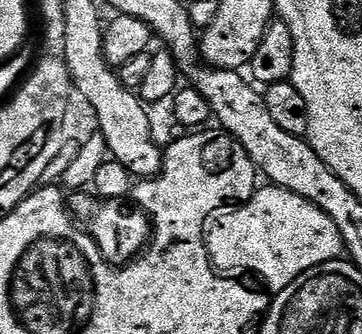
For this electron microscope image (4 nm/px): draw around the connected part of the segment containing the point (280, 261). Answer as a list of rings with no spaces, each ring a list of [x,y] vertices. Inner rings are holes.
[[[257,187],[251,199],[225,211],[219,219],[206,232],[208,256],[213,267],[224,274],[235,273],[235,268],[245,268],[261,276],[272,290],[290,286],[290,282],[296,281],[306,270],[314,270],[314,266],[341,259],[345,251],[345,242],[331,218],[314,202],[288,189]]]

